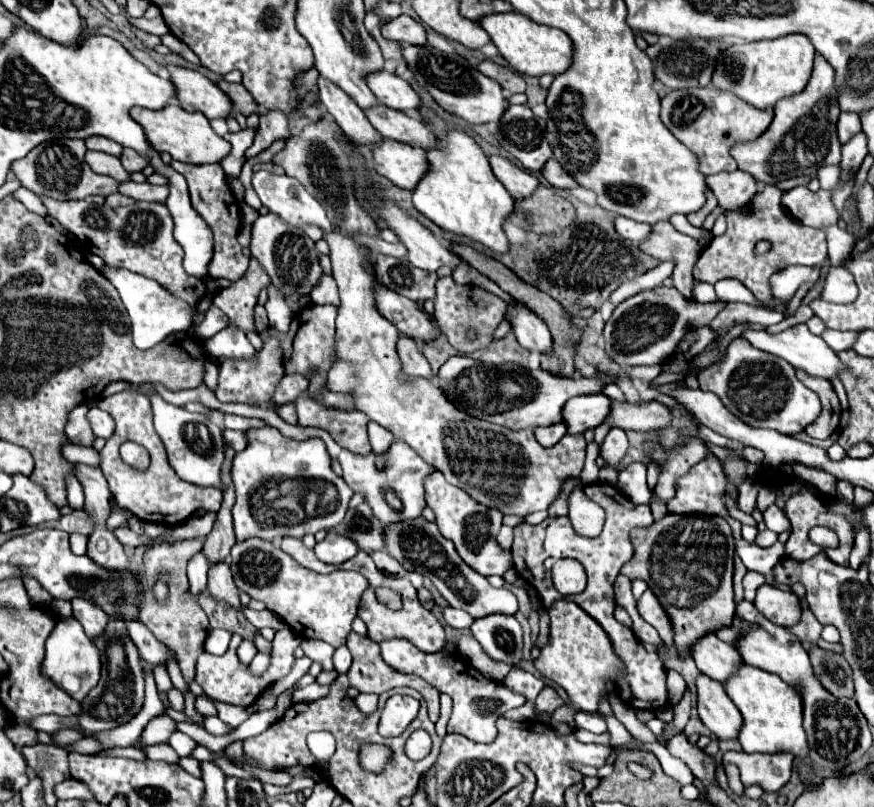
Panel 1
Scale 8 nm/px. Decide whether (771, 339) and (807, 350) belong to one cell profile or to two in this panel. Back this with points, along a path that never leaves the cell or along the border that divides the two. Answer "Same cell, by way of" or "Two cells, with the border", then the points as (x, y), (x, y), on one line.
Same cell, by way of (795, 349)

